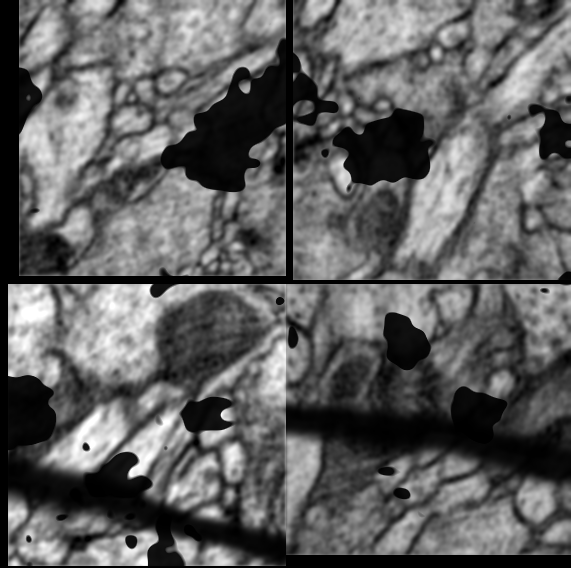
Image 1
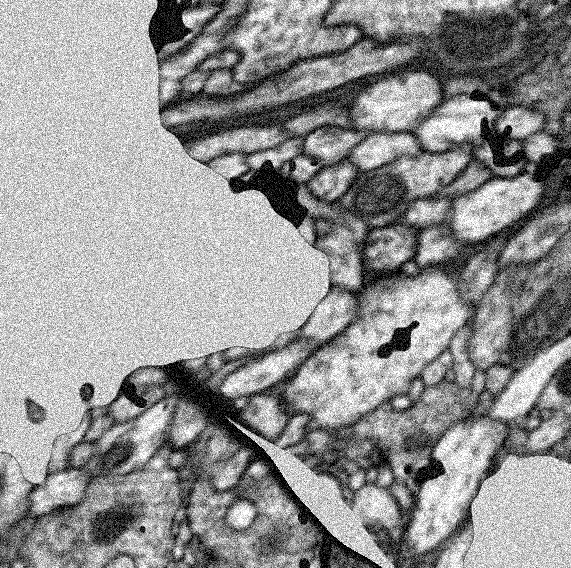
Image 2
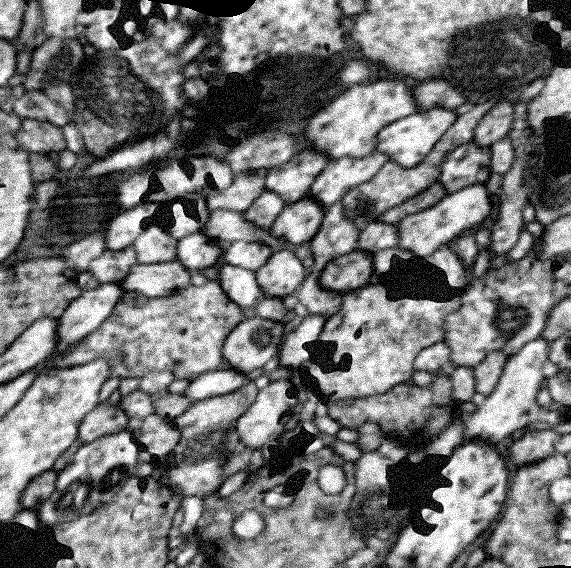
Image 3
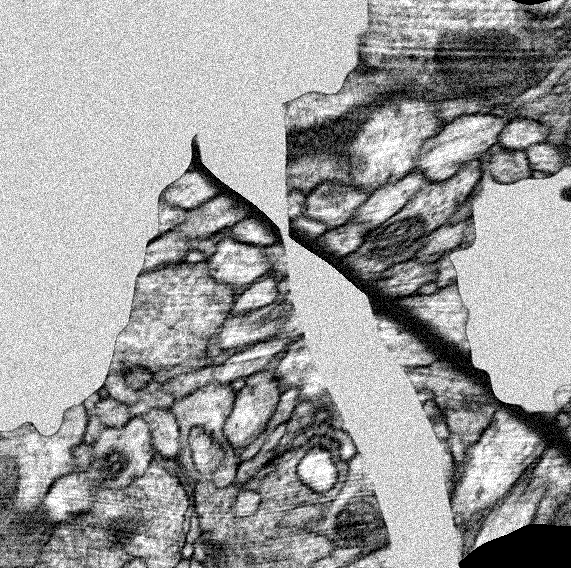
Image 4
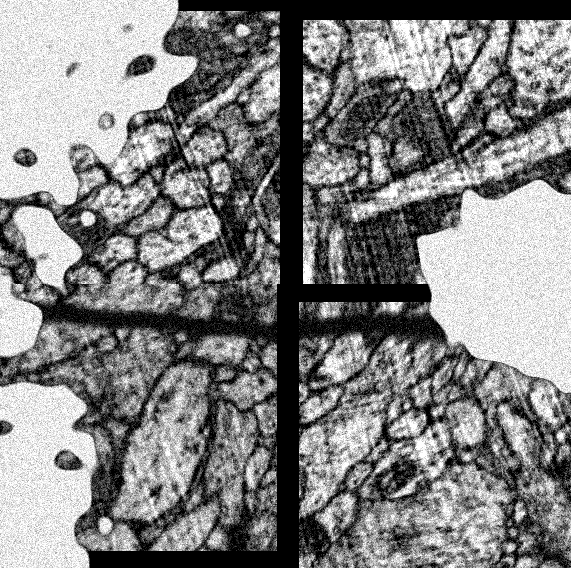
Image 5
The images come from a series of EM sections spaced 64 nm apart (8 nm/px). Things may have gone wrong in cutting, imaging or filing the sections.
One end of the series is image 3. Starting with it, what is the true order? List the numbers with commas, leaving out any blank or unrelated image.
3, 1, 5, 4, 2

